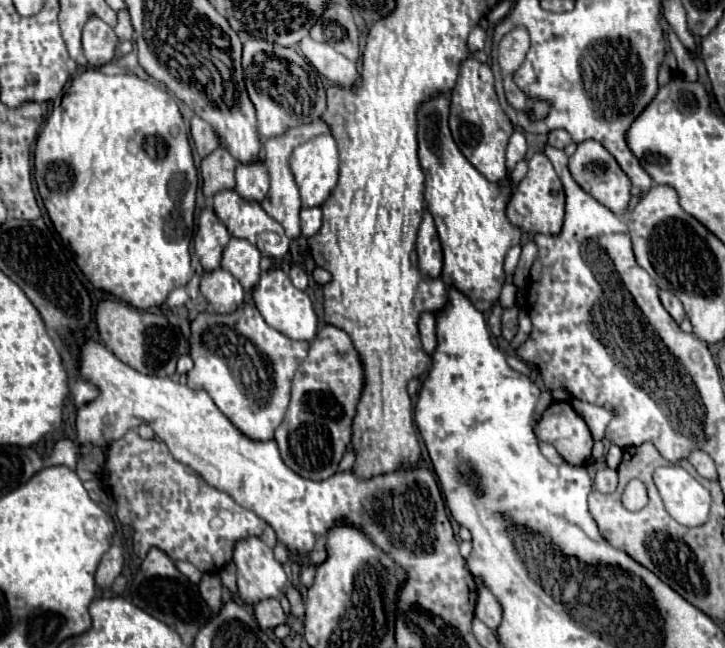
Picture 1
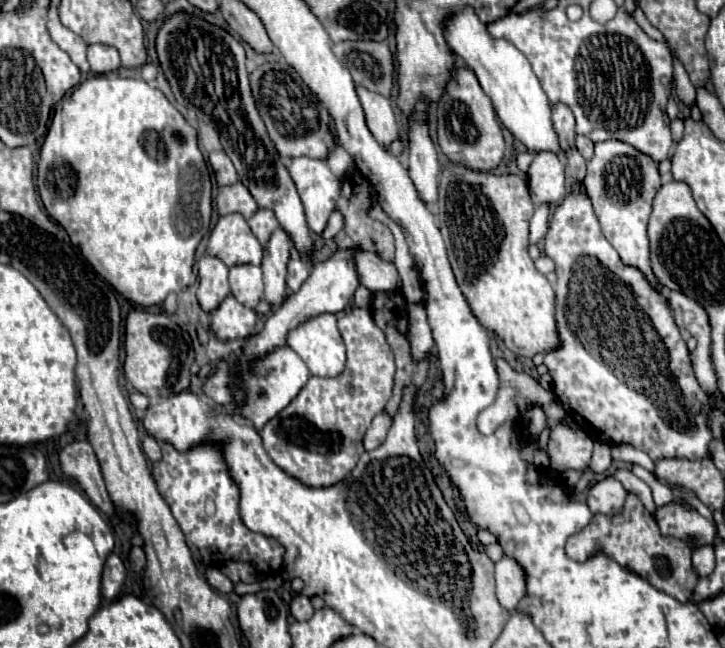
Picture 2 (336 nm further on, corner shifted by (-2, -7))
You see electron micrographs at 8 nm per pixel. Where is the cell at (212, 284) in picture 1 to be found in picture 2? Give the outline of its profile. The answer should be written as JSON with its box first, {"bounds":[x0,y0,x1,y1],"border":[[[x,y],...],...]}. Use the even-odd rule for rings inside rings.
{"bounds":[211,296,257,340],"border":[[[227,296],[213,312],[211,312],[211,328],[219,340],[235,340],[247,338],[257,322],[257,314],[251,308],[245,308],[235,300],[235,296]]]}

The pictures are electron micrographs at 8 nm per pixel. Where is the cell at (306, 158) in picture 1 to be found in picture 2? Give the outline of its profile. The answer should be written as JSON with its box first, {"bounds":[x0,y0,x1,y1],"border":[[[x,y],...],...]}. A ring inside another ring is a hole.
{"bounds":[289,156,339,234],"border":[[[307,156],[293,158],[289,174],[301,196],[311,232],[321,234],[339,198],[339,178],[327,168],[325,160]]]}

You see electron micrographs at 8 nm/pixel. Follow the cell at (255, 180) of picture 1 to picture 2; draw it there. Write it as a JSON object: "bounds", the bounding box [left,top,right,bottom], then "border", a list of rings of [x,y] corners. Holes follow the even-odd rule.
{"bounds":[247,208,279,244],"border":[[[259,208],[247,222],[249,222],[249,228],[253,230],[253,234],[261,240],[261,244],[265,244],[269,240],[271,232],[279,226],[275,212],[271,212],[269,208]]]}

